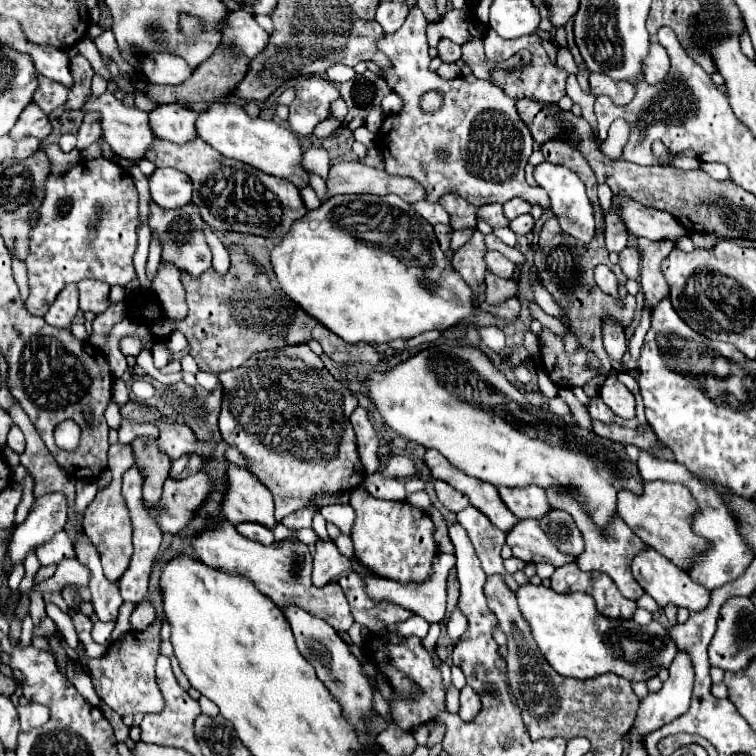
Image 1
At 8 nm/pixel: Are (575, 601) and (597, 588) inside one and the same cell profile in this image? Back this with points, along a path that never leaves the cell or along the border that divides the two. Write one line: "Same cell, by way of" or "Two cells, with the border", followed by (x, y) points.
Two cells, with the border (550, 586), (556, 592), (561, 592), (562, 594), (568, 592), (585, 592), (589, 594), (595, 600), (596, 610), (606, 618), (633, 619)

